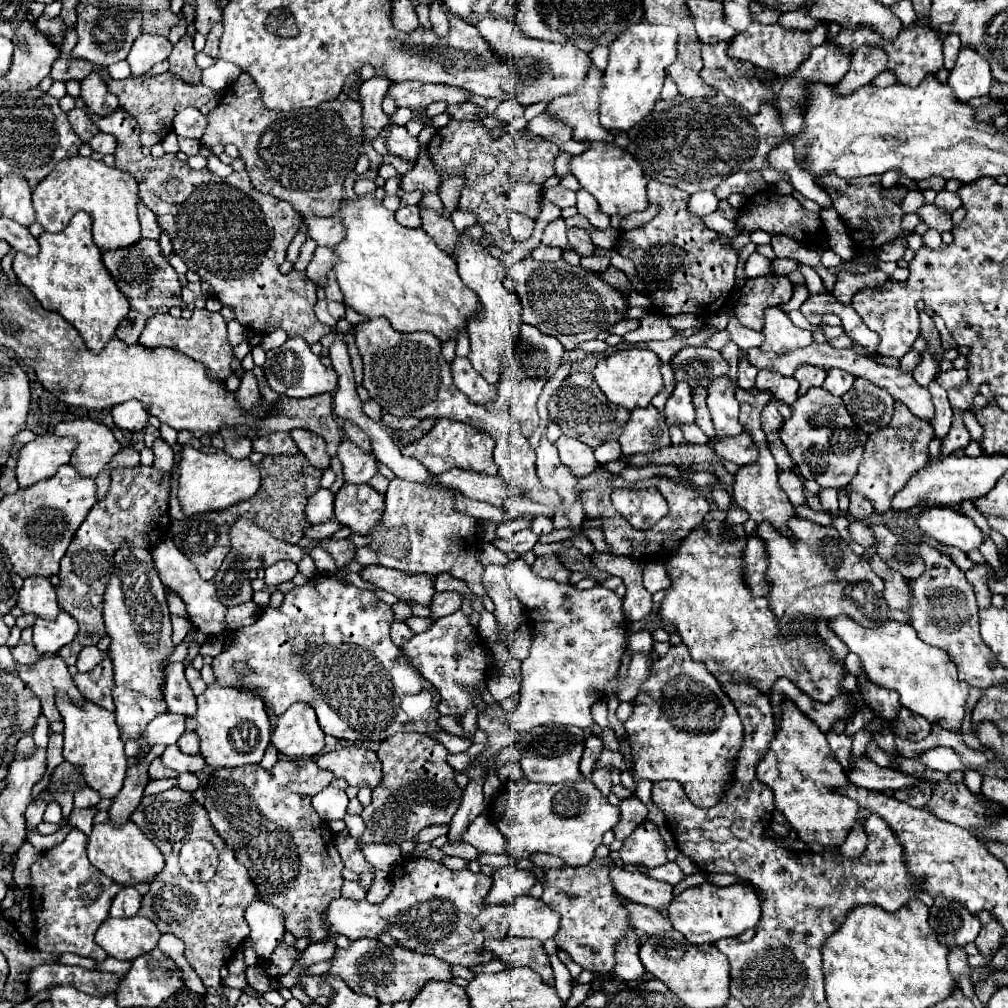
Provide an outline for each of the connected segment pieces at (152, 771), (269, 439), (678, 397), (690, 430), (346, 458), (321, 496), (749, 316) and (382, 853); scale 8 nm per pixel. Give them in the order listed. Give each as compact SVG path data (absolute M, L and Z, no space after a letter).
M154 758L154 760L152 760L152 764L150 764L150 768L148 768L148 774L150 774L152 780L158 780L158 778L176 778L176 776L178 776L178 772L166 768L160 758Z
M274 432L268 436L256 438L252 442L252 448L254 452L260 452L260 454L290 454L290 456L300 454L298 446L294 444L288 432Z
M678 382L672 396L666 402L664 410L666 422L672 424L684 424L694 422L694 406L692 406L692 388L686 382Z
M684 424L682 432L684 432L686 442L690 442L690 444L706 444L708 442L708 436L696 424Z
M344 440L340 444L338 460L344 470L344 480L352 484L366 484L378 472L374 456L356 448L350 440Z
M318 488L310 498L308 498L308 504L306 504L306 520L310 524L322 524L322 522L328 522L334 514L334 494L330 490L324 490L324 488Z
M766 274L760 278L752 278L744 284L740 300L736 302L736 318L742 326L752 330L762 330L764 312L782 302L788 302L792 296L792 282L788 276Z
M364 844L362 852L366 860L378 870L390 872L402 860L400 844Z

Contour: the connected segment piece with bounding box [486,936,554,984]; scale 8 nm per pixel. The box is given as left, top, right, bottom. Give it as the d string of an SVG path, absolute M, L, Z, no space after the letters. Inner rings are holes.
M510 936L486 942L486 948L490 948L496 954L496 958L504 960L508 966L528 966L536 970L544 982L554 984L554 974L542 942L536 942L532 938Z

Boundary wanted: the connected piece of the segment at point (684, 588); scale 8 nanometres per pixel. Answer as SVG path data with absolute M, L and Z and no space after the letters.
M706 522L704 528L698 526L696 530L692 530L690 536L684 538L684 542L680 544L680 552L670 558L668 576L672 578L672 584L670 588L666 588L668 596L662 600L662 606L658 612L660 618L676 626L692 658L696 662L704 662L708 672L714 674L720 684L748 682L756 686L762 694L770 696L774 682L778 678L788 678L816 702L828 704L832 702L832 698L848 696L848 692L840 690L840 678L846 676L846 670L832 658L832 654L822 646L822 642L816 638L816 644L814 644L814 638L808 638L808 634L800 636L798 640L784 642L784 638L780 638L780 632L776 630L776 618L772 618L768 600L754 598L750 588L744 584L742 554L744 554L746 542L748 538L746 538L744 526L728 528L726 522Z

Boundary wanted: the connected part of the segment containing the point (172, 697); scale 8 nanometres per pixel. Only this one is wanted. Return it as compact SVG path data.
M172 662L166 668L168 682L164 690L164 700L168 702L168 710L174 714L194 716L196 714L196 696L184 676L184 664Z

